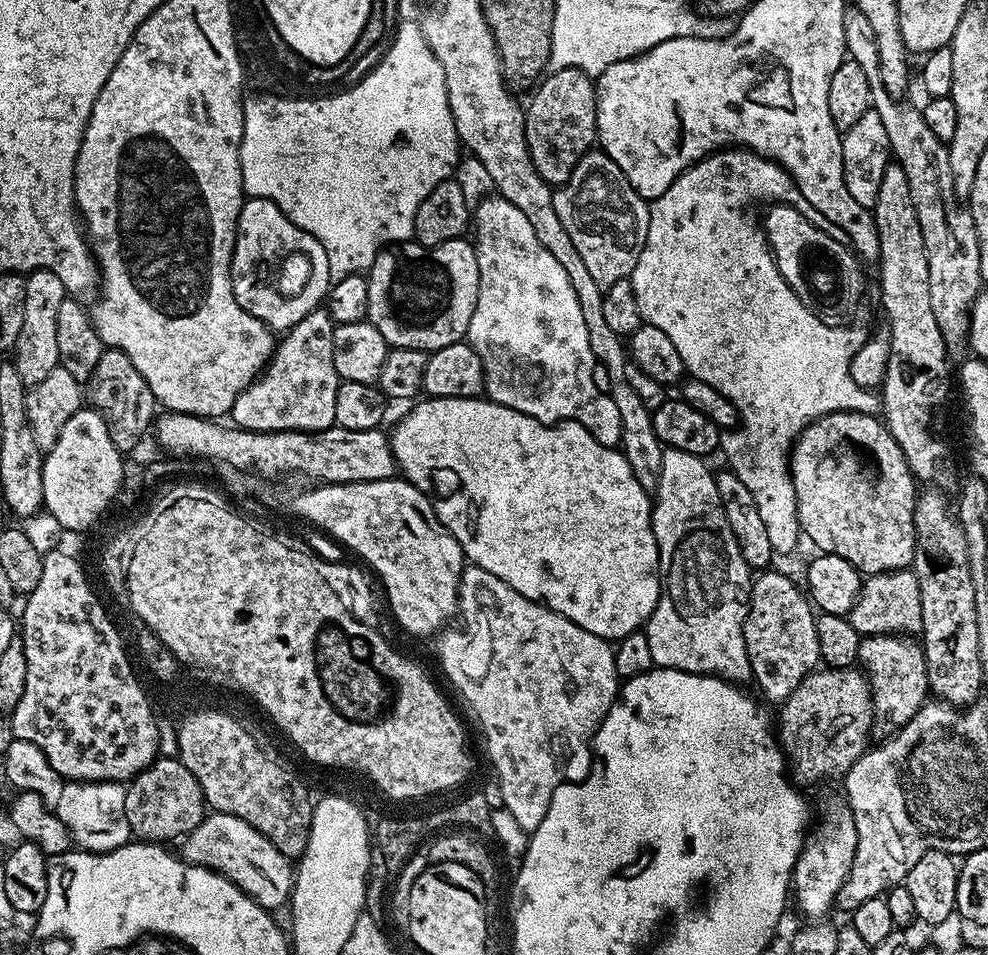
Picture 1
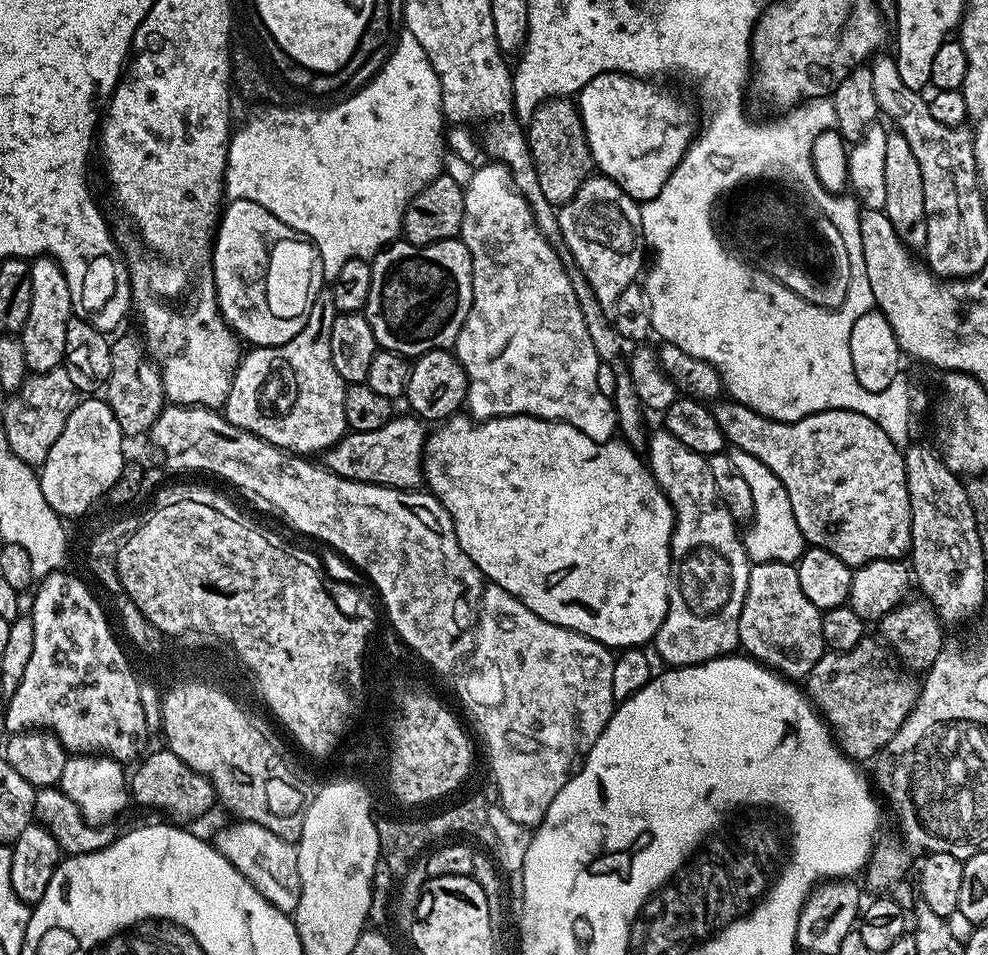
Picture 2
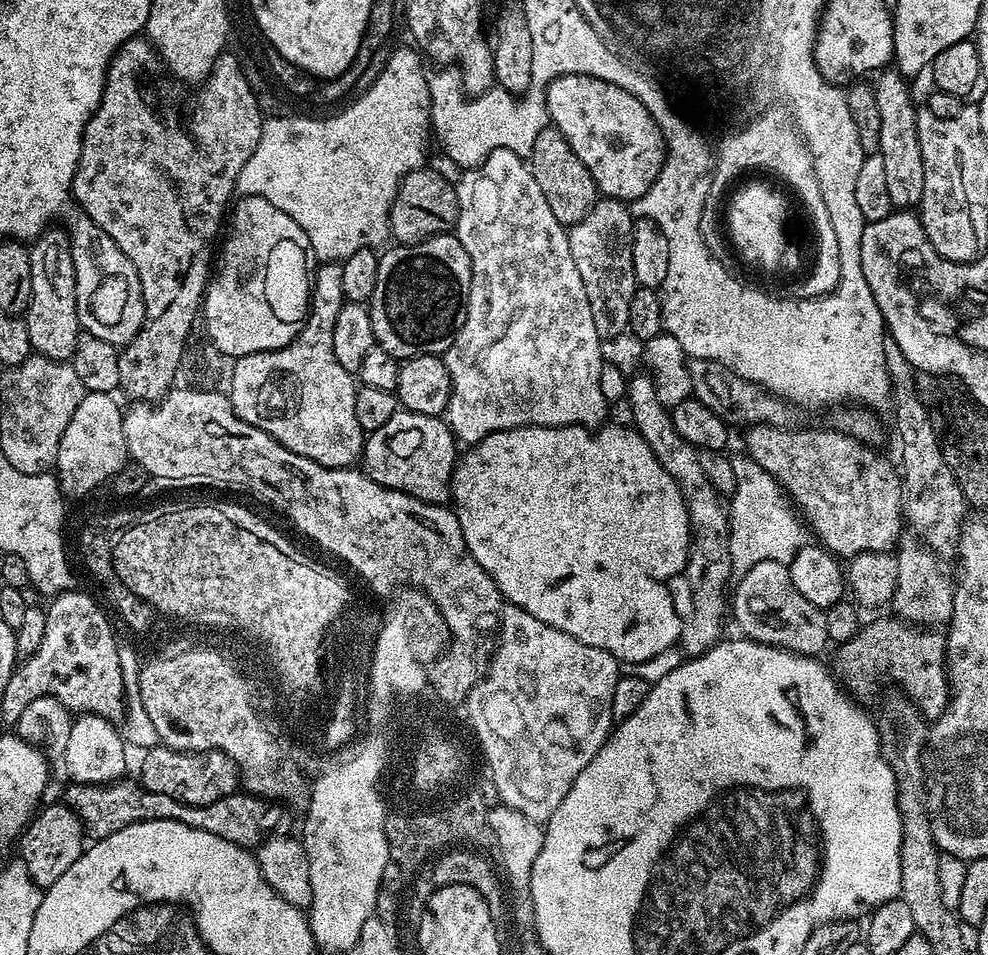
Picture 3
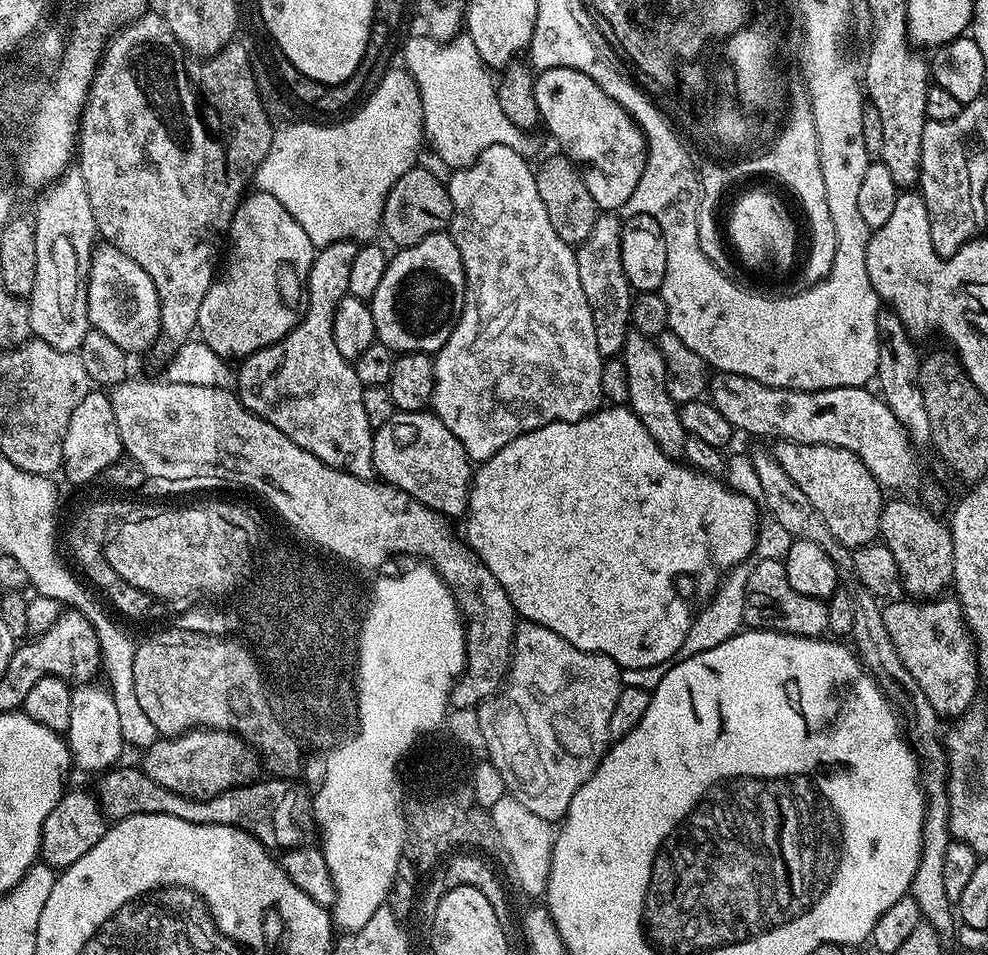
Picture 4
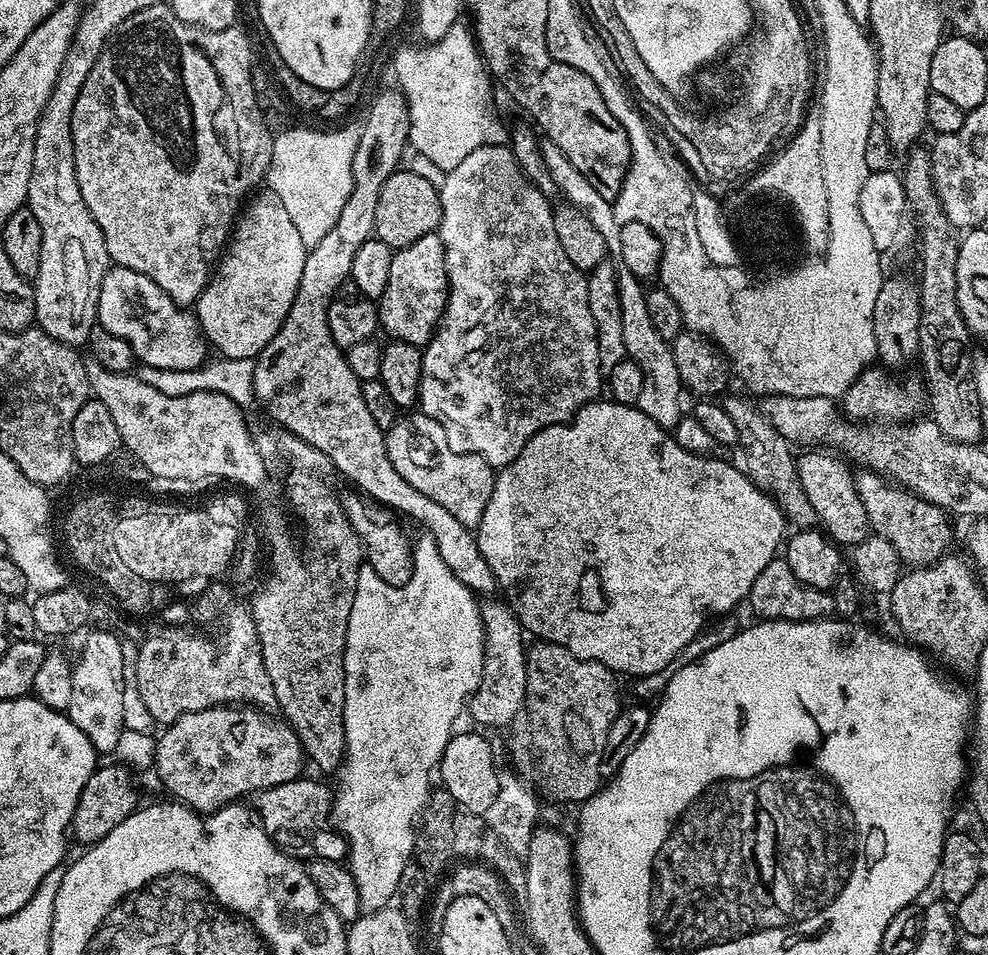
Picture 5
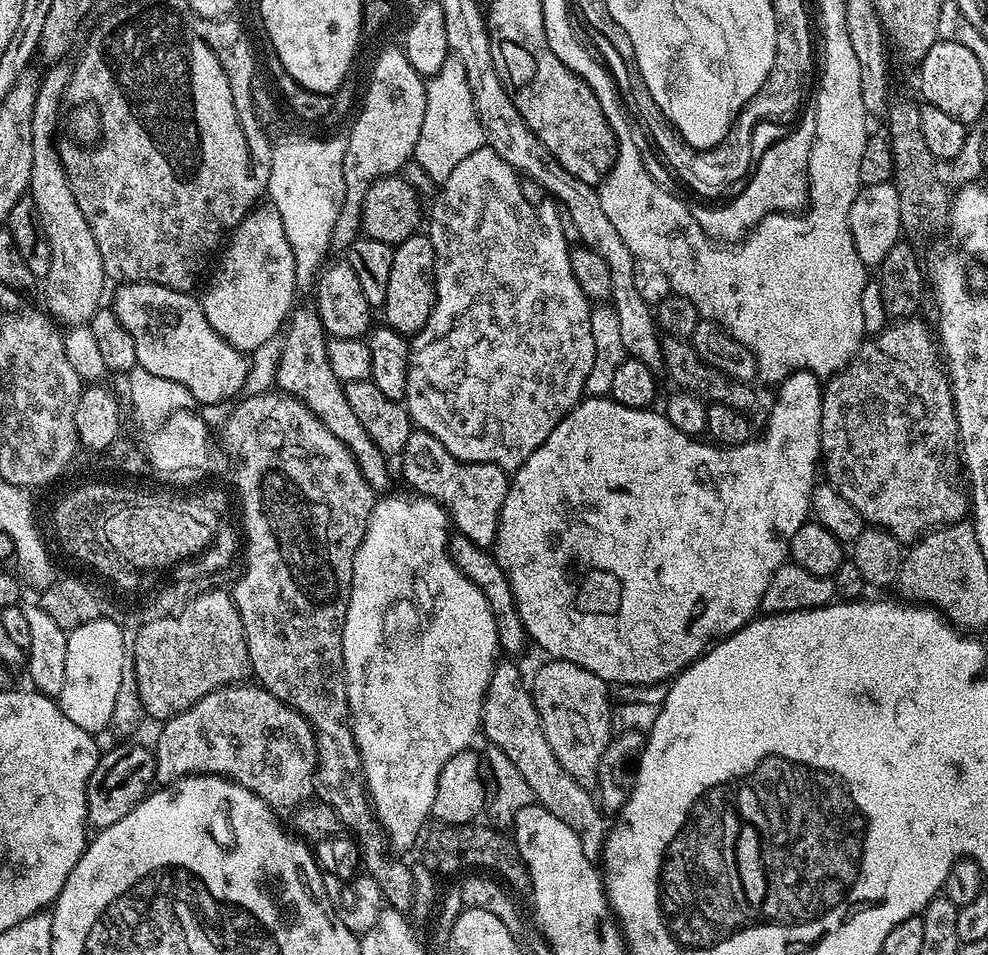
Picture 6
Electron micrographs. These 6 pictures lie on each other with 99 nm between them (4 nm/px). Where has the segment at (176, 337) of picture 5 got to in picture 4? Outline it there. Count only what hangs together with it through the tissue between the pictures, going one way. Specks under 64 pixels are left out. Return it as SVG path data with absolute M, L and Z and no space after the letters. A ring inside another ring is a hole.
M100 242L91 253L86 268L88 286L88 323L106 334L127 354L144 352L157 339L161 339L160 299L154 282L134 258L126 258L113 244Z

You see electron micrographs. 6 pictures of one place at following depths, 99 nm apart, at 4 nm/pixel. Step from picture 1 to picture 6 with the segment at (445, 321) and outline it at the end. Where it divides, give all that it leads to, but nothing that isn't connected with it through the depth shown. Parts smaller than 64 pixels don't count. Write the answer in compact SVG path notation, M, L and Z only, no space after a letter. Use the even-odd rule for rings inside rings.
M427 234L406 238L394 247L394 266L390 269L390 286L386 290L386 302L382 305L383 323L412 338L426 326L436 305L436 281L438 265L434 258L434 246Z

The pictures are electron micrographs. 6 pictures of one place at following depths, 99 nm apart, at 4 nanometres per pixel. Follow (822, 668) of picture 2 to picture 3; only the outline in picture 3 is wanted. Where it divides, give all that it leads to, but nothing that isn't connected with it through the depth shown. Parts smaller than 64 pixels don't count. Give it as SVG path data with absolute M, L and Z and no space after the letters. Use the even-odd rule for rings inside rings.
M899 618L892 620L872 620L854 633L851 638L843 641L836 652L835 675L841 685L857 701L865 702L875 694L879 688L888 688L893 684L893 689L902 690L903 695L920 707L921 712L929 721L936 721L944 712L948 711L950 699L950 672L946 667L946 640L936 630L921 630Z

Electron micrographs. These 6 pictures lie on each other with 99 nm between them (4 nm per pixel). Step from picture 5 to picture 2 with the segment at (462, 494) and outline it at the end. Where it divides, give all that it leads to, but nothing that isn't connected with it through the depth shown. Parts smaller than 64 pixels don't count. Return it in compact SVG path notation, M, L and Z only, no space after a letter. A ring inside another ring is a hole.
M397 415L386 426L369 432L349 431L323 453L322 464L329 472L363 484L381 484L387 488L416 490L424 478L425 425L415 415Z

